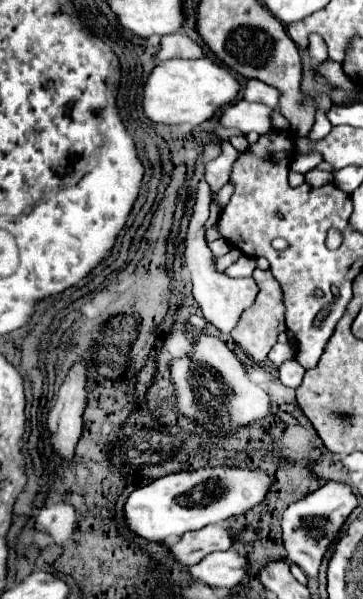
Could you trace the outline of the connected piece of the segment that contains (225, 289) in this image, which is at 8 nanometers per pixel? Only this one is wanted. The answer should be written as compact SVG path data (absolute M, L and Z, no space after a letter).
M200 181L197 192L195 194L195 203L193 205L193 217L189 222L189 235L187 235L187 251L185 251L185 259L187 259L187 267L191 273L193 283L193 297L199 303L203 317L215 325L219 331L229 333L237 323L241 313L253 305L255 295L257 295L257 285L253 277L247 279L231 279L225 273L219 273L215 269L215 257L207 245L205 239L205 222L210 216L211 191L207 181Z

